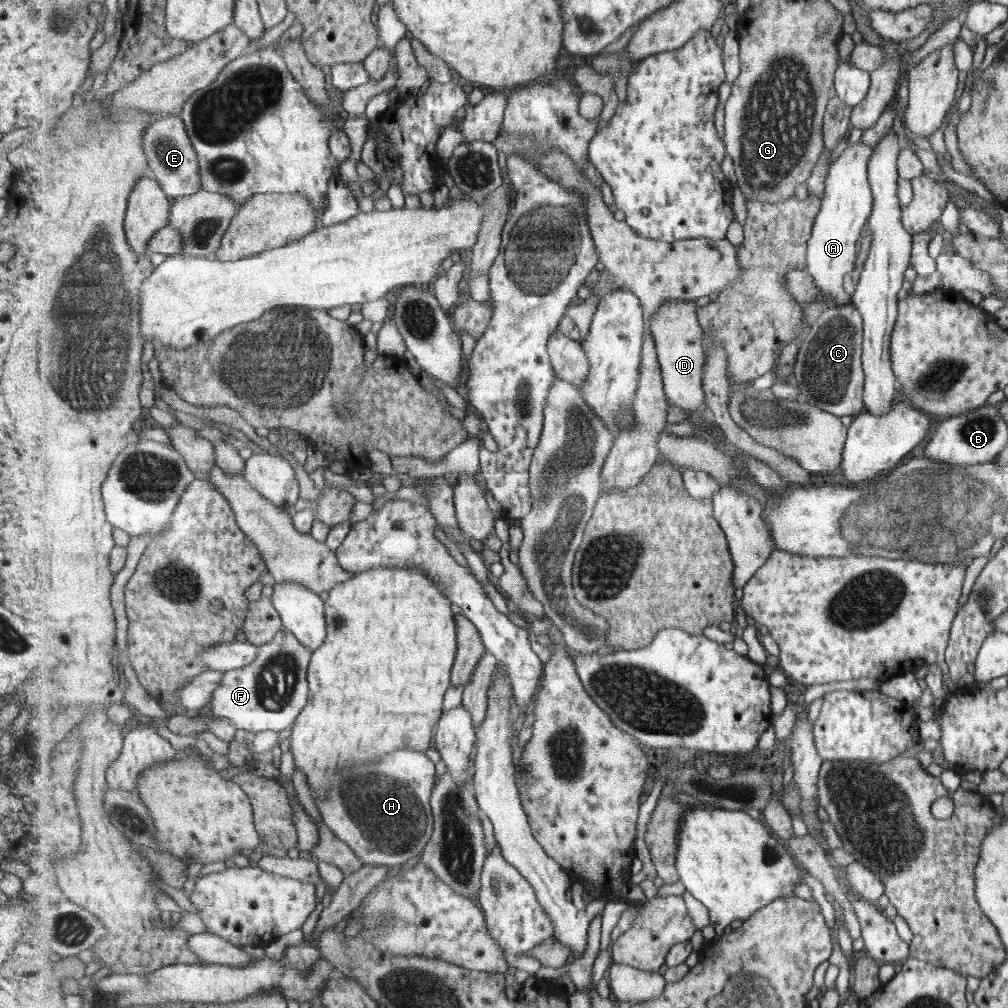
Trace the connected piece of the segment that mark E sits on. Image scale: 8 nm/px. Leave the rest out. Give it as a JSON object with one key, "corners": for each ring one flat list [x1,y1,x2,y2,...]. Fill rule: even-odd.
{"corners":[[166,115,157,119,146,131,144,150,149,159,150,175,159,182,167,195,176,199,179,196,191,196,203,189,199,156,188,136,183,118]]}

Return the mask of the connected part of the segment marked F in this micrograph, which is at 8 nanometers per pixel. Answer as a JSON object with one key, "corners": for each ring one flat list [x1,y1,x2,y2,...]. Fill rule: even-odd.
{"corners":[[287,628,284,629,285,632,279,632,281,636,277,636,271,644,264,644,263,648,259,650,257,661,253,665,237,670,230,670,225,673,223,682,221,682,219,688,213,692,213,700,211,700,208,712,215,712,215,714,221,716,221,718,237,720,237,726,243,728,243,732,245,730,253,730,254,733,265,730,279,732,294,727,297,717,301,714,301,711,305,709,305,705,307,705,307,701,309,701,310,688,308,674,313,651,303,647,303,644,301,644,295,636,291,638,291,640,287,640,287,632,290,631],[287,652,289,652,289,657,295,654,295,660,297,660,297,664,299,664,299,670,303,672,303,674,299,672,297,678,301,680,301,676,303,676,303,678,305,678,305,686,295,686,295,688,293,688,293,714,291,714,291,712,285,714,285,716,283,716,285,720,283,720,283,718,279,716,279,712,271,712,271,710,267,710,267,708,263,706,262,693,264,689,269,689,275,696,282,697,284,694,284,677,286,675,284,669,281,666,274,666,273,671,269,671,267,668,271,668,271,664,279,664,279,660,283,660,283,656,285,656,285,660,288,660]]}

